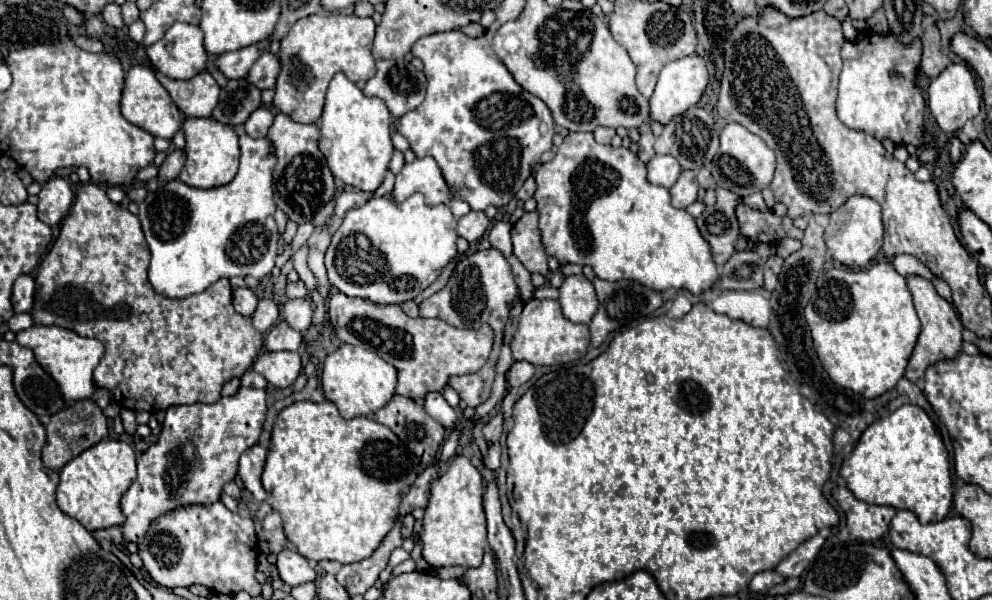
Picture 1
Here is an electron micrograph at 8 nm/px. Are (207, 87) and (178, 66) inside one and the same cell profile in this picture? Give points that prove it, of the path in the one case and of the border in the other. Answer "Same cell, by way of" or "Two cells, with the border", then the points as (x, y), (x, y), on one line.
Two cells, with the border (156, 71), (159, 71), (163, 76), (166, 76), (167, 78), (173, 80), (190, 80), (199, 72), (204, 72), (206, 69), (209, 69)

